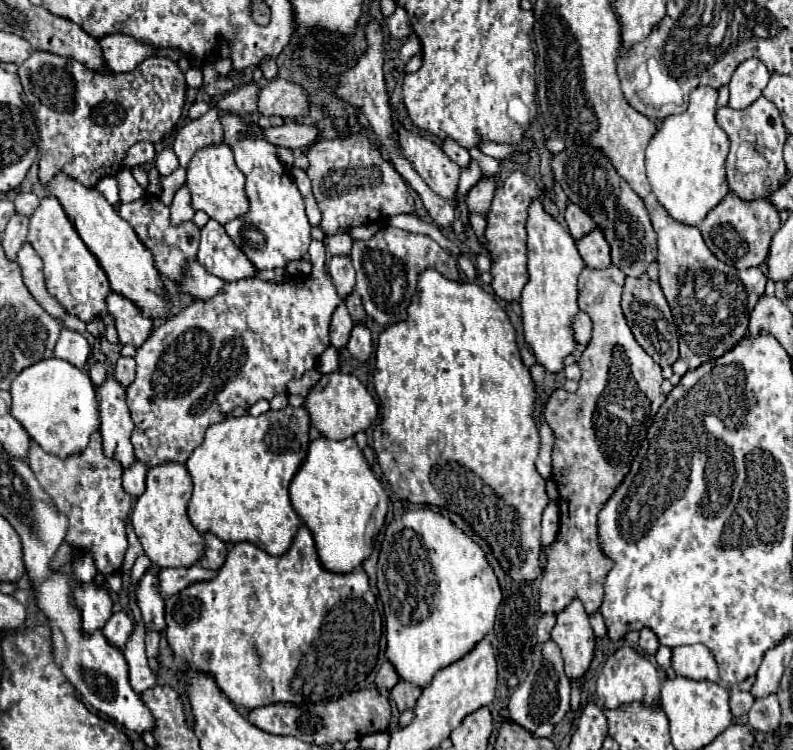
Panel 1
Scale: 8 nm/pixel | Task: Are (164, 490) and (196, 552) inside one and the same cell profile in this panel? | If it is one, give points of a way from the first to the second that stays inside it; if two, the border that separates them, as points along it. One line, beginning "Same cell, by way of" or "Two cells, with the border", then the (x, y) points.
Same cell, by way of (165, 529), (194, 552)

